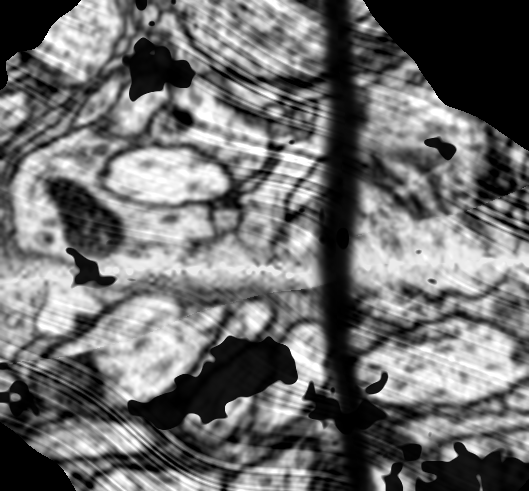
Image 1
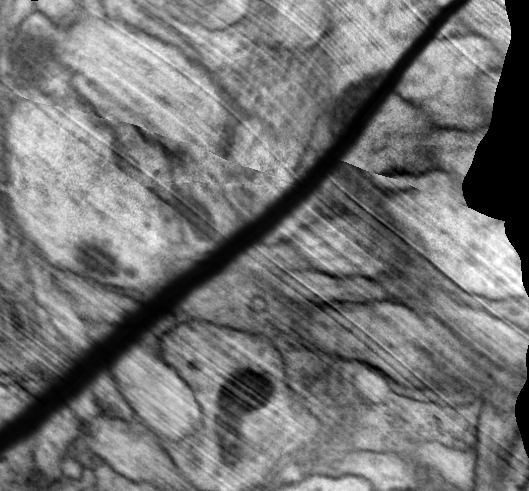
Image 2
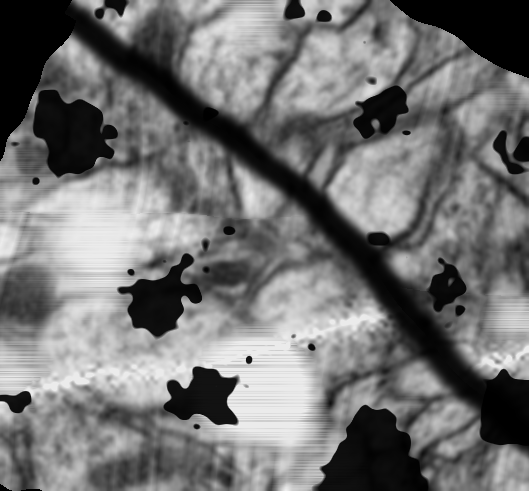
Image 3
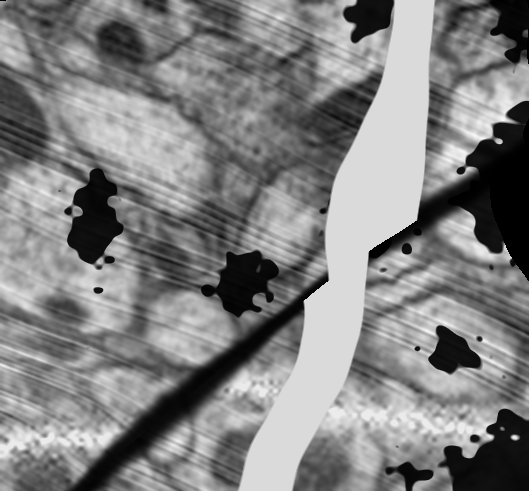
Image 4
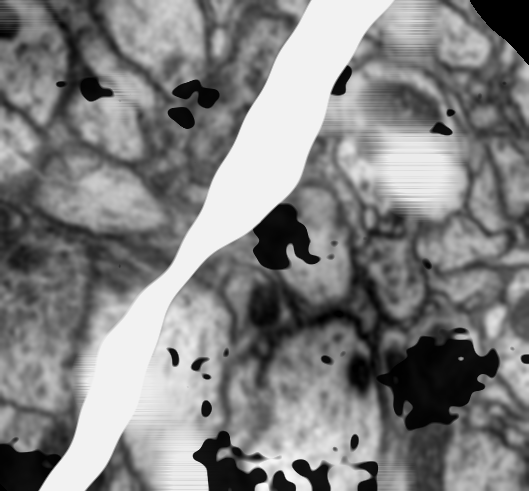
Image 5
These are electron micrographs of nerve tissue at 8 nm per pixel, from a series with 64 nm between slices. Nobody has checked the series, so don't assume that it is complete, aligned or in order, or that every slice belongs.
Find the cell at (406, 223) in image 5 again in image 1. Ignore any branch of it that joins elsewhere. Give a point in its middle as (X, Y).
(263, 210)

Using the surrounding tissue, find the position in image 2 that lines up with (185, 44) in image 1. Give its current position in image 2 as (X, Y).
(51, 434)

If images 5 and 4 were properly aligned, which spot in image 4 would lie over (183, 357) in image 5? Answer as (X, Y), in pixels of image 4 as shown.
(167, 165)

